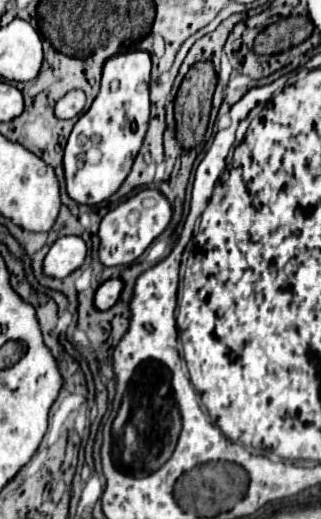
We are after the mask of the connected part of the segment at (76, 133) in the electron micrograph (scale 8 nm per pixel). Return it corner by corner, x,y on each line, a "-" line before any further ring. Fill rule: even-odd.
145,50
115,54
105,60
101,92
91,108
75,124
63,156
67,194
79,204
99,204
125,182
133,158
137,156
149,122
149,74
151,54
-
99,150
99,162
91,162
87,152

